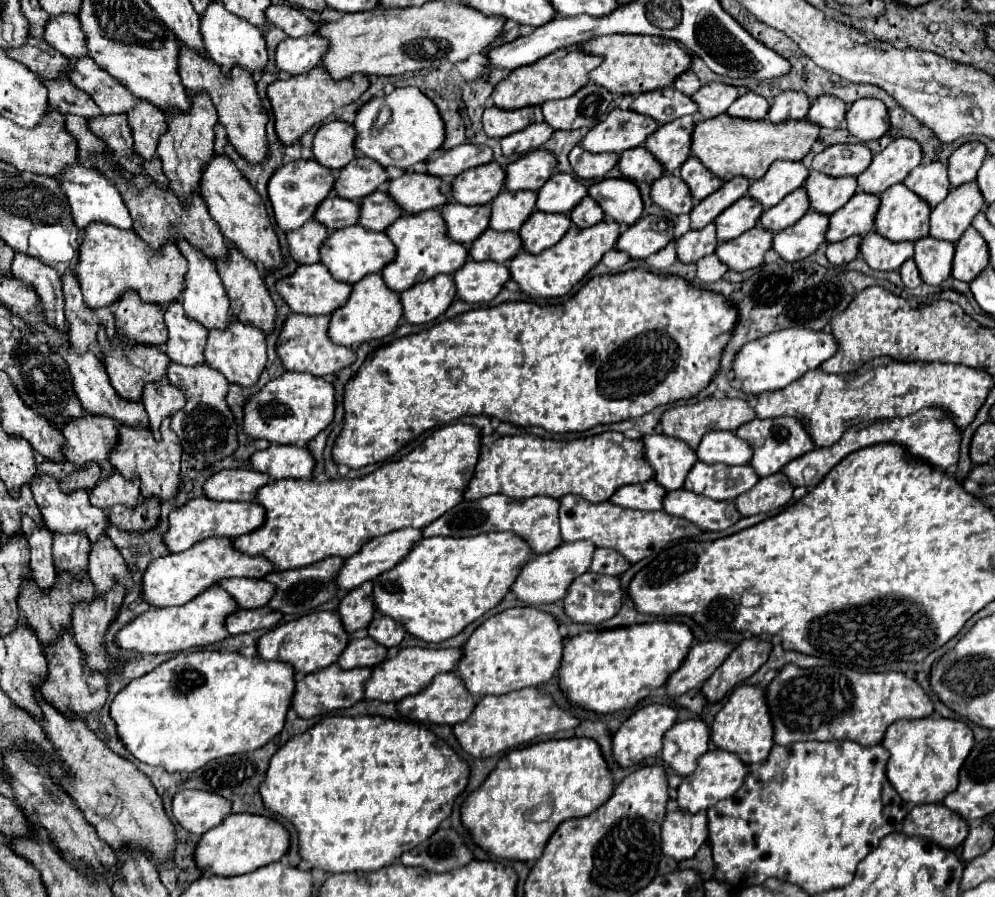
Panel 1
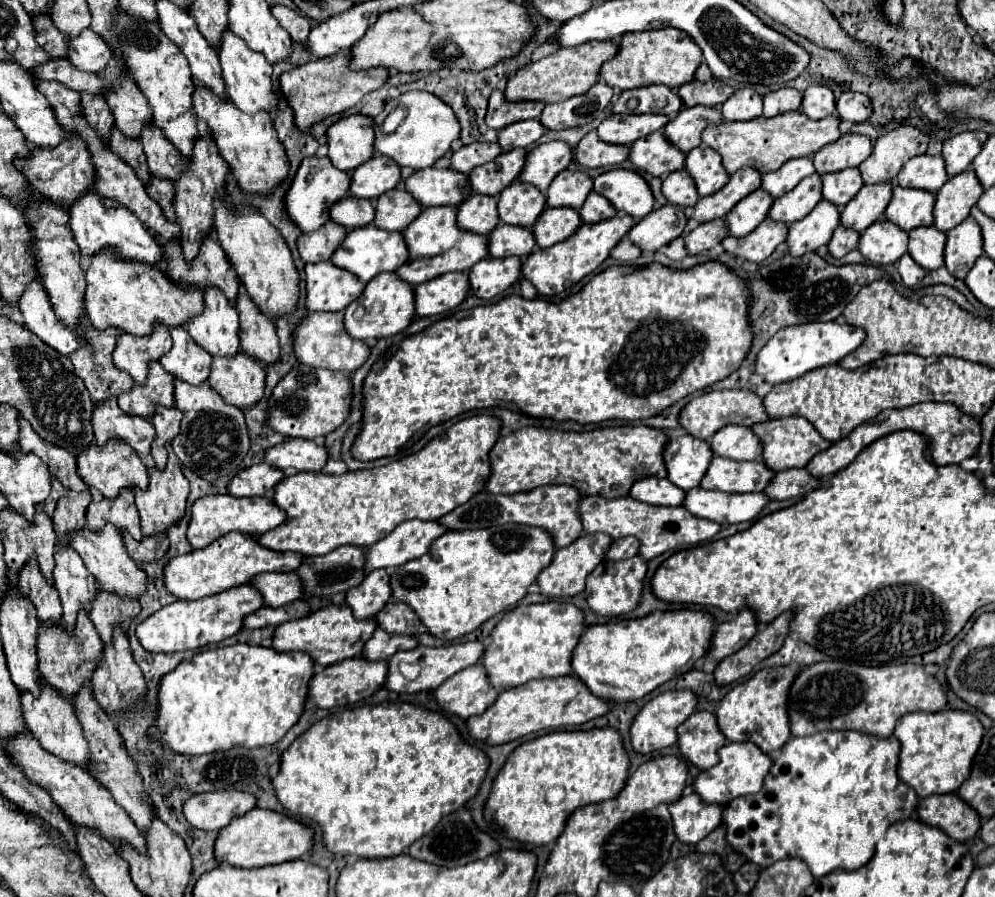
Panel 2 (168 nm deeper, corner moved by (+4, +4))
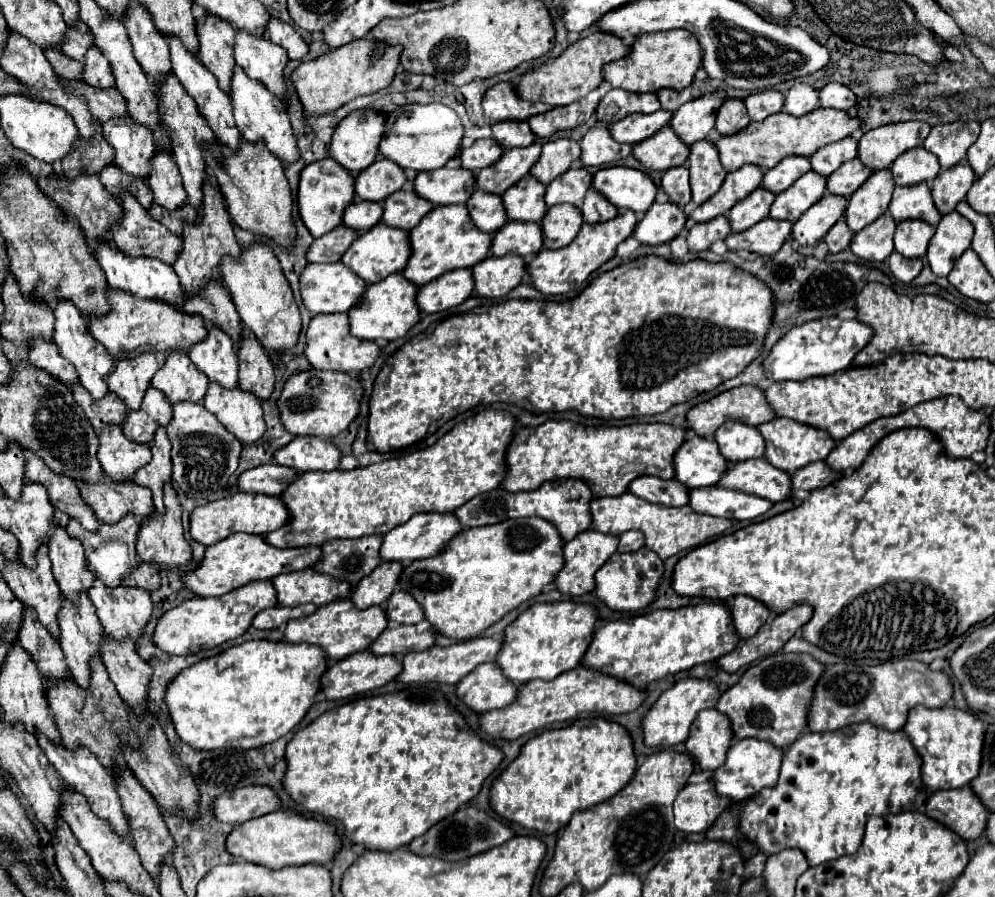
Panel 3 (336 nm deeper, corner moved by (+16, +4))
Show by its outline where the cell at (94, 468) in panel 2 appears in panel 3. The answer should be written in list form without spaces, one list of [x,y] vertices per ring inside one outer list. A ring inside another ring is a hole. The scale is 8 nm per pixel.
[[[108,478],[104,484],[82,484],[82,496],[96,518],[104,524],[116,524],[126,514],[148,518],[154,514],[154,504],[148,488],[134,482],[116,484]]]

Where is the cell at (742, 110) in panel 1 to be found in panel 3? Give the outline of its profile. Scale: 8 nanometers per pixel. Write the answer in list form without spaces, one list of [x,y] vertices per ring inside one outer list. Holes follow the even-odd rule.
[[[728,98],[716,116],[716,130],[722,136],[732,136],[744,130],[750,124],[748,112],[744,108],[744,102],[738,98]]]

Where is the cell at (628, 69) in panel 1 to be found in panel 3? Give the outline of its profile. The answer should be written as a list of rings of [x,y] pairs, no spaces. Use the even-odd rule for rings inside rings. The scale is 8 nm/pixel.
[[[688,30],[642,34],[634,44],[632,52],[616,62],[604,66],[604,80],[614,88],[628,92],[658,92],[662,88],[682,90],[692,84],[696,70],[702,66],[702,50]]]

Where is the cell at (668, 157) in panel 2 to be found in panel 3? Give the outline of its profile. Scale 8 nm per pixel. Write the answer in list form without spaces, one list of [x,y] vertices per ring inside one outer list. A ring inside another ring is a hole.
[[[668,126],[652,136],[652,140],[644,140],[644,144],[634,146],[634,156],[652,170],[668,170],[674,166],[686,164],[690,154],[690,146],[684,144],[678,134]]]

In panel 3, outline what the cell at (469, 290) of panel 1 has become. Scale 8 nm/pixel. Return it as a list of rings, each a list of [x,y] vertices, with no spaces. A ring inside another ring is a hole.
[[[490,256],[476,264],[474,268],[476,294],[484,298],[502,298],[514,290],[526,272],[526,262],[522,256]]]

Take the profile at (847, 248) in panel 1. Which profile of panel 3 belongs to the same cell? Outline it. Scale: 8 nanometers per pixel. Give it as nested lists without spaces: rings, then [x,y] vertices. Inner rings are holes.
[[[840,218],[840,220],[830,228],[830,232],[826,234],[824,242],[828,244],[830,252],[842,252],[842,250],[846,250],[846,248],[850,246],[852,236],[854,236],[854,234],[852,234],[852,230],[848,228],[846,220]]]

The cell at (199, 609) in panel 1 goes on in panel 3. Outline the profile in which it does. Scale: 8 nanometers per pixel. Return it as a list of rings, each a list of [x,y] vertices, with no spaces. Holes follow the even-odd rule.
[[[256,582],[246,584],[244,588],[236,588],[224,596],[218,598],[198,598],[182,602],[180,606],[172,608],[170,612],[162,614],[156,626],[154,642],[168,654],[198,654],[200,650],[222,646],[224,642],[230,642],[238,636],[242,636],[250,626],[252,618],[278,604],[276,588],[272,582]]]

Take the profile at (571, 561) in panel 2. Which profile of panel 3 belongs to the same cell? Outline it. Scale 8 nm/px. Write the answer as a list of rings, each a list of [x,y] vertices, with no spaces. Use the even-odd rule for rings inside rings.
[[[586,530],[574,540],[564,544],[564,568],[556,576],[560,592],[582,596],[594,590],[594,574],[604,562],[618,550],[618,536],[602,534],[598,530]]]

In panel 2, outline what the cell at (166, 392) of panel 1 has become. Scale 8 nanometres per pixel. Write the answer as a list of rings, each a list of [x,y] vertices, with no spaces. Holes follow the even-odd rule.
[[[156,404],[156,410],[150,418],[150,422],[156,428],[156,438],[152,442],[152,450],[150,454],[156,460],[156,468],[164,468],[166,464],[166,442],[172,442],[172,438],[176,436],[178,428],[180,428],[180,420],[182,420],[182,412],[176,410],[176,406],[166,408],[162,404]]]

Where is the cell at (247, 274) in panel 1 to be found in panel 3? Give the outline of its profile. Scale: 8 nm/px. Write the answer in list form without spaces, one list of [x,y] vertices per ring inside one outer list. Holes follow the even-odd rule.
[[[244,328],[244,340],[238,348],[240,358],[240,388],[244,392],[252,392],[258,400],[270,398],[274,392],[274,368],[268,360],[268,354],[264,354],[264,348],[256,344],[256,338],[252,332],[246,332]]]

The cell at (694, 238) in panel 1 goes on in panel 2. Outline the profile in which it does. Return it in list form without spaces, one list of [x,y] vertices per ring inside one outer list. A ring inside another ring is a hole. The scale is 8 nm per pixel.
[[[710,220],[708,224],[700,224],[690,234],[686,234],[684,244],[686,244],[688,254],[700,254],[720,244],[726,238],[726,234],[728,230],[726,230],[724,220]]]

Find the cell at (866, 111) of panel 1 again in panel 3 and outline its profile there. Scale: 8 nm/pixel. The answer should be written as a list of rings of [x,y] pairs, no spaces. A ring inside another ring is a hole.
[[[828,82],[820,90],[820,106],[836,110],[852,110],[856,106],[856,94],[840,82]]]

